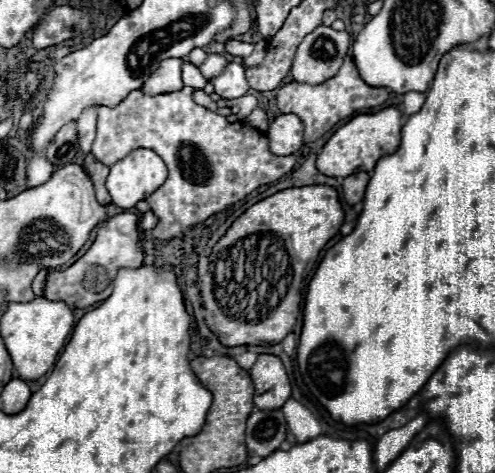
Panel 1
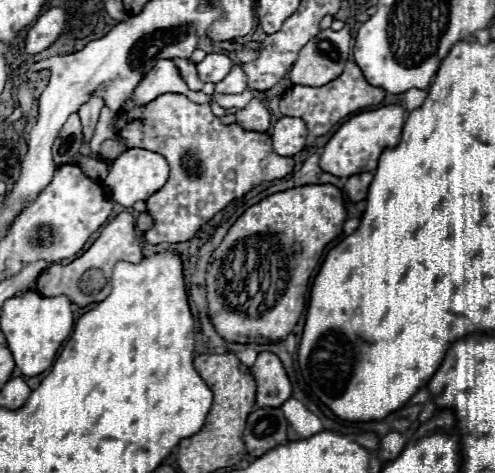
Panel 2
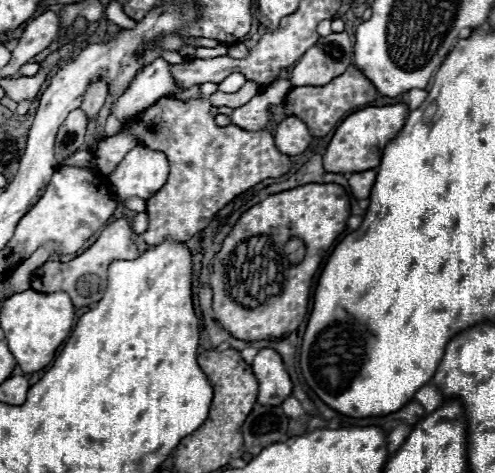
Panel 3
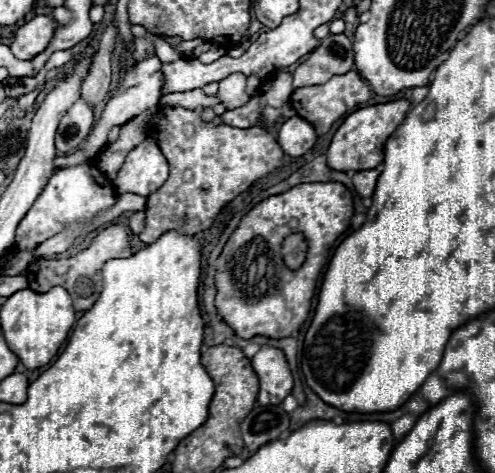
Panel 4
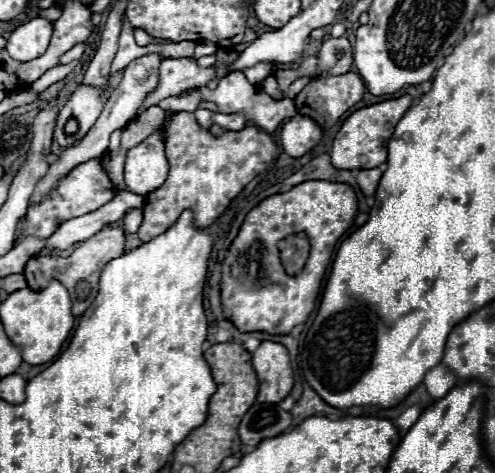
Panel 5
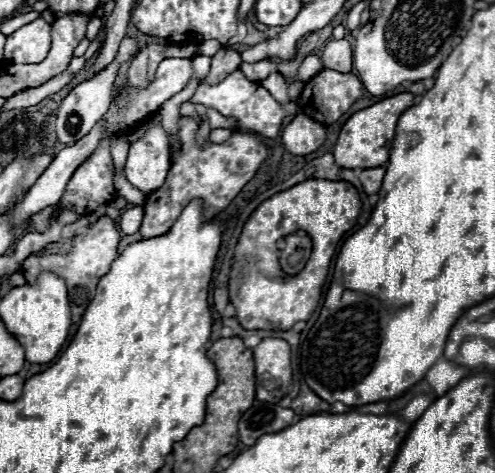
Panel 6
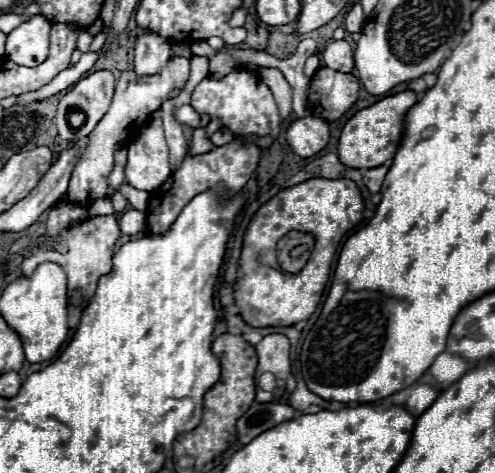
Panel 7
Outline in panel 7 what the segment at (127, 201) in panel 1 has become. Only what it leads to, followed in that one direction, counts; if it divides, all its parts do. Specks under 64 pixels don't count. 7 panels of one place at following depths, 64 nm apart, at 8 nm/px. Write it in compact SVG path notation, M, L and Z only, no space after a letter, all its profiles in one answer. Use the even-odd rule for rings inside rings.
M160 110L152 114L146 128L142 128L142 132L138 132L138 136L128 144L128 164L124 174L130 186L144 192L158 190L172 174Z

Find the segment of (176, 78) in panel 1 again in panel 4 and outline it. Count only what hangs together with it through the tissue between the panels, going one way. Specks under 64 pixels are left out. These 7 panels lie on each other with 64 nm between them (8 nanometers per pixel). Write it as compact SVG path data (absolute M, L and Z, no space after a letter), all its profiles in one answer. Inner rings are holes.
M150 56L150 58L144 58L132 66L128 66L120 86L116 88L114 96L108 100L106 108L102 110L102 116L100 120L94 124L92 132L88 134L86 138L86 144L84 148L80 148L84 152L84 156L88 160L96 158L102 148L108 144L108 130L114 128L114 126L122 126L126 122L130 122L134 116L138 116L138 112L144 112L146 108L158 104L158 100L162 98L162 86L164 86L164 74L162 74L162 62L156 58L156 56Z

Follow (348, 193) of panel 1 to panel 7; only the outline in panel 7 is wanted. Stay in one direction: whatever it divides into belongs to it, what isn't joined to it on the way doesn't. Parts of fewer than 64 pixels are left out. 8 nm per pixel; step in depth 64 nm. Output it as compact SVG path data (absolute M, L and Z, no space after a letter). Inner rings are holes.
M382 164L382 166L370 168L370 170L364 172L364 178L362 178L362 180L364 180L364 184L368 186L368 190L370 190L372 194L380 192L380 186L382 186L384 176L388 174L388 170L390 170L390 164Z

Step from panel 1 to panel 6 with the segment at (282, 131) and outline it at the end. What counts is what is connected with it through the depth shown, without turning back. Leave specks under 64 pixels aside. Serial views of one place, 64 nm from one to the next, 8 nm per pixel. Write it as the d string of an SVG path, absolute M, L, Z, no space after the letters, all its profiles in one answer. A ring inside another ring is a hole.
M298 114L282 132L286 150L294 156L306 156L316 152L326 140L326 128L310 116Z

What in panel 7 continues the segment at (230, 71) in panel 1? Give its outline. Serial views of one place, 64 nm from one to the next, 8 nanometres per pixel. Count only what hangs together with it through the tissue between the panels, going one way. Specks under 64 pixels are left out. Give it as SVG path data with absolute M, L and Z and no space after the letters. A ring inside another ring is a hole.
M236 68L220 80L204 78L192 92L192 108L202 116L208 114L210 118L220 118L224 128L232 130L238 136L256 134L256 136L276 136L280 132L280 114L274 102L270 88L246 68Z

